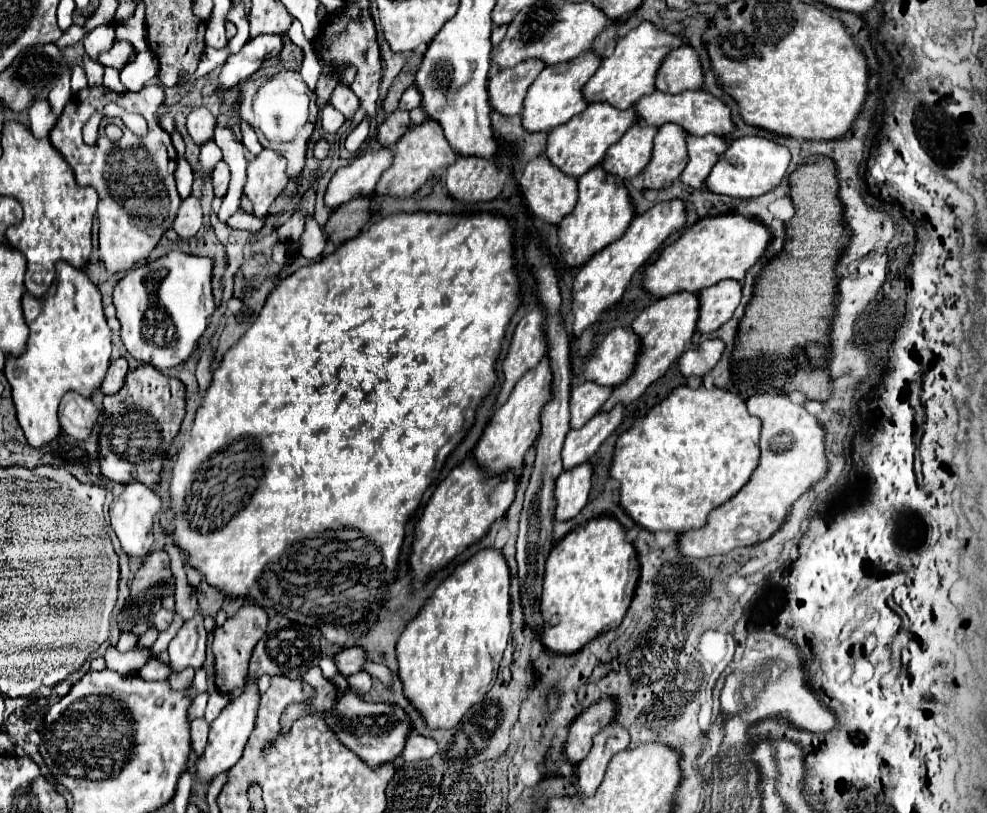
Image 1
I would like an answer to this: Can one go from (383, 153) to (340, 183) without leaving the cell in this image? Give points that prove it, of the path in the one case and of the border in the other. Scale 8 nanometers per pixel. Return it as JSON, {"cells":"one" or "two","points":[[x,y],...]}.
{"cells":"one","points":[[383,154],[359,183]]}

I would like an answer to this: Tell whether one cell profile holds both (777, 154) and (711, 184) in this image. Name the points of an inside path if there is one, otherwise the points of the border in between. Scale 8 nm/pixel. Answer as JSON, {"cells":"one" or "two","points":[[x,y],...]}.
{"cells":"one","points":[[757,160],[739,184]]}

